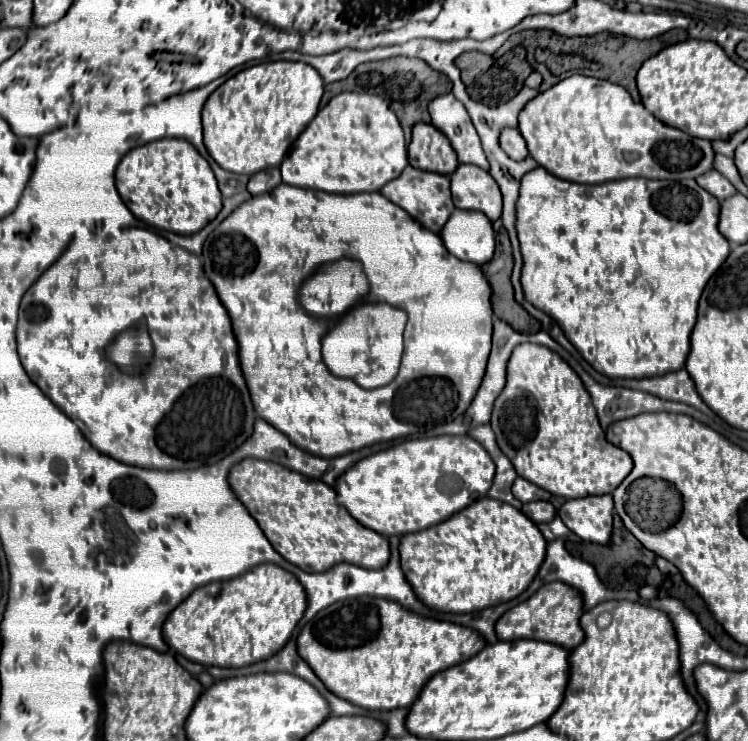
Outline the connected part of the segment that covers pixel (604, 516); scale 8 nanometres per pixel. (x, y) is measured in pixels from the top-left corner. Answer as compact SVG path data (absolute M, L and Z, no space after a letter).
M604 494L566 500L560 506L558 516L582 540L608 544L612 532L612 510L614 510L612 496Z

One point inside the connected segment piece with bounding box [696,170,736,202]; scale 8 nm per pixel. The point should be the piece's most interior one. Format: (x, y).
(713, 182)

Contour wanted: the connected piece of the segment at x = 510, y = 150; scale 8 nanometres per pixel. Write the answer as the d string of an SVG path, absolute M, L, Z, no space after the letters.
M504 128L500 132L500 148L512 158L512 160L524 160L528 156L526 142L522 134L516 128Z

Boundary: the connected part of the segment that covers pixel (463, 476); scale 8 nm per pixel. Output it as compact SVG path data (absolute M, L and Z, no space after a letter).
M432 436L414 438L380 450L364 460L358 460L350 470L338 476L334 490L338 502L350 512L354 520L362 526L382 534L382 536L402 536L410 532L420 532L434 524L448 520L452 514L460 512L478 498L484 498L494 480L494 462L486 450L470 436Z

